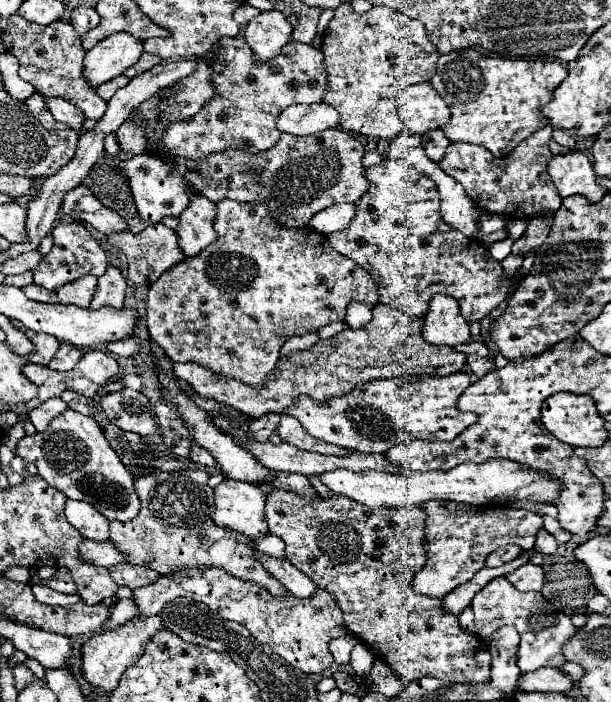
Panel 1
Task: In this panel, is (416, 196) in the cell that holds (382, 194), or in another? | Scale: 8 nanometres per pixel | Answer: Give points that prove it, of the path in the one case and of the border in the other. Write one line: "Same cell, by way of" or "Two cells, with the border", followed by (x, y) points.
Same cell, by way of (400, 197)

